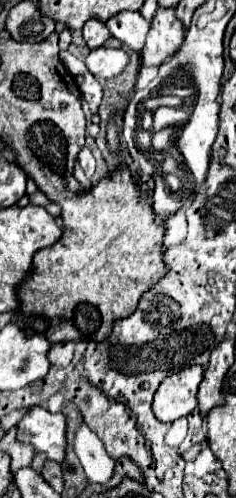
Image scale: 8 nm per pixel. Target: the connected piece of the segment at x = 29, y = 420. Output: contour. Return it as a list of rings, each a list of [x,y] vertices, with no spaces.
[[[31,406],[17,424],[17,440],[31,444],[37,454],[53,462],[65,460],[65,416],[49,412],[41,406]]]

